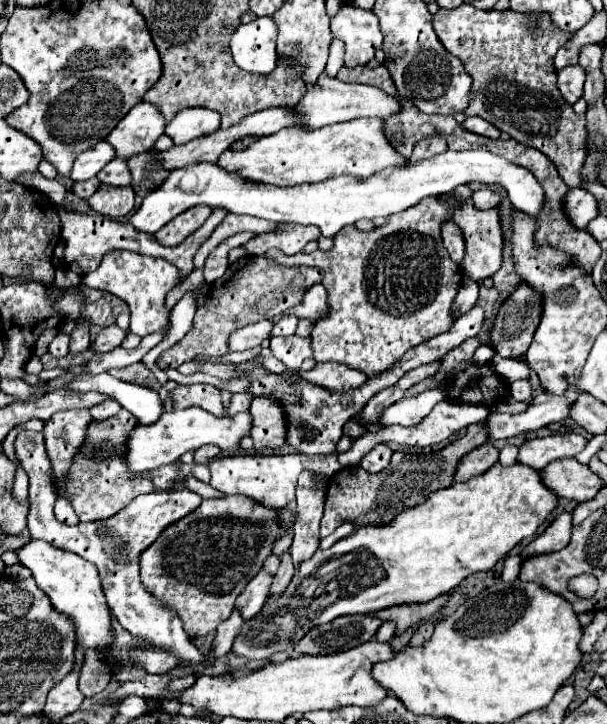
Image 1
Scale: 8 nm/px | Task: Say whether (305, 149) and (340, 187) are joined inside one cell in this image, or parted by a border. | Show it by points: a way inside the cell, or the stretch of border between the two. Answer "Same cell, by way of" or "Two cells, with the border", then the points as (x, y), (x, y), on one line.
Two cells, with the border (286, 187), (330, 181), (331, 178), (343, 177), (344, 175), (370, 178), (373, 174), (378, 174)

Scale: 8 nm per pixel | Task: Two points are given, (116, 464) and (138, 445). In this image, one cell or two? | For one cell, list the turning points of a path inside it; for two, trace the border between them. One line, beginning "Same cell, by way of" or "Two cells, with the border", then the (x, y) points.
Two cells, with the border (140, 423), (131, 432), (131, 437), (127, 442), (126, 459), (129, 470), (132, 470), (135, 474), (140, 474), (141, 472), (154, 470), (174, 462)

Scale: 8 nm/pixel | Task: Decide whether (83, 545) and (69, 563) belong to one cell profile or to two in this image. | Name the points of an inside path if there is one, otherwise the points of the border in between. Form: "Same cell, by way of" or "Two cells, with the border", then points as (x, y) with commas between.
Two cells, with the border (31, 540), (44, 540), (61, 550), (72, 552), (92, 562), (98, 570), (100, 583), (112, 614)

